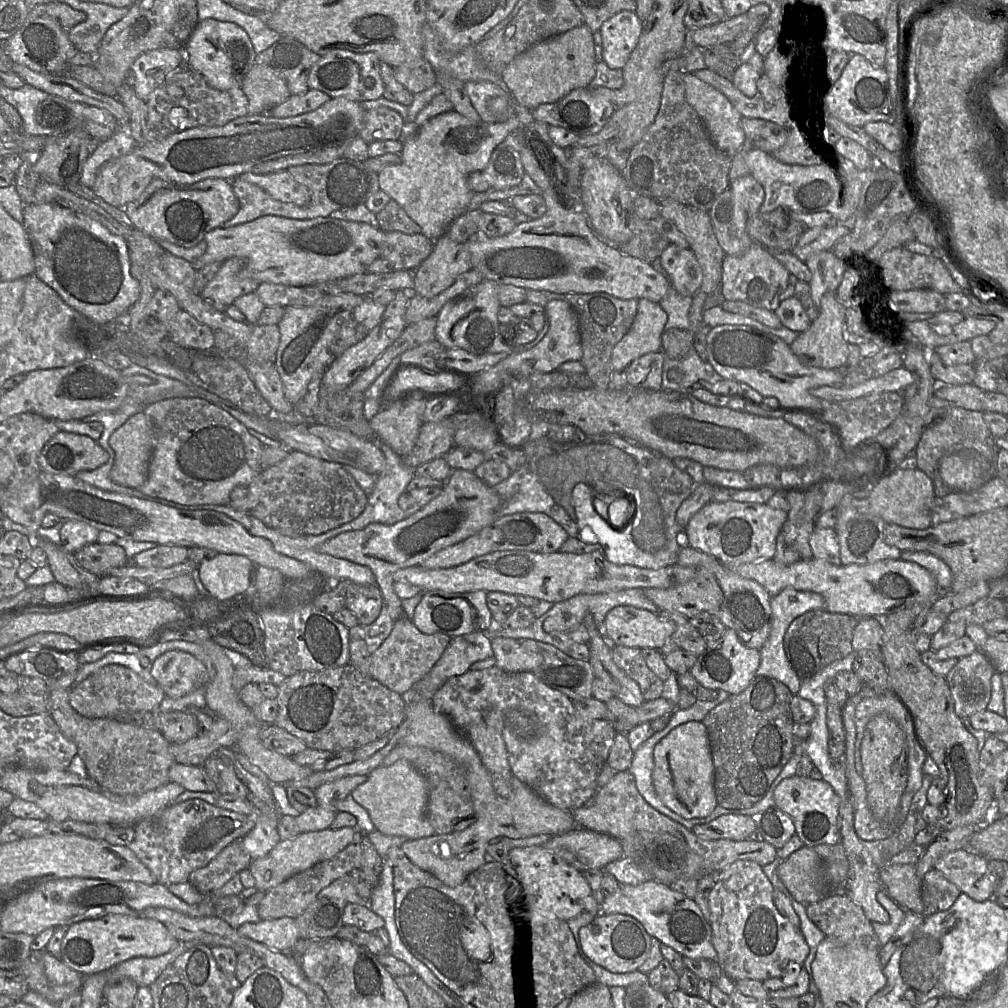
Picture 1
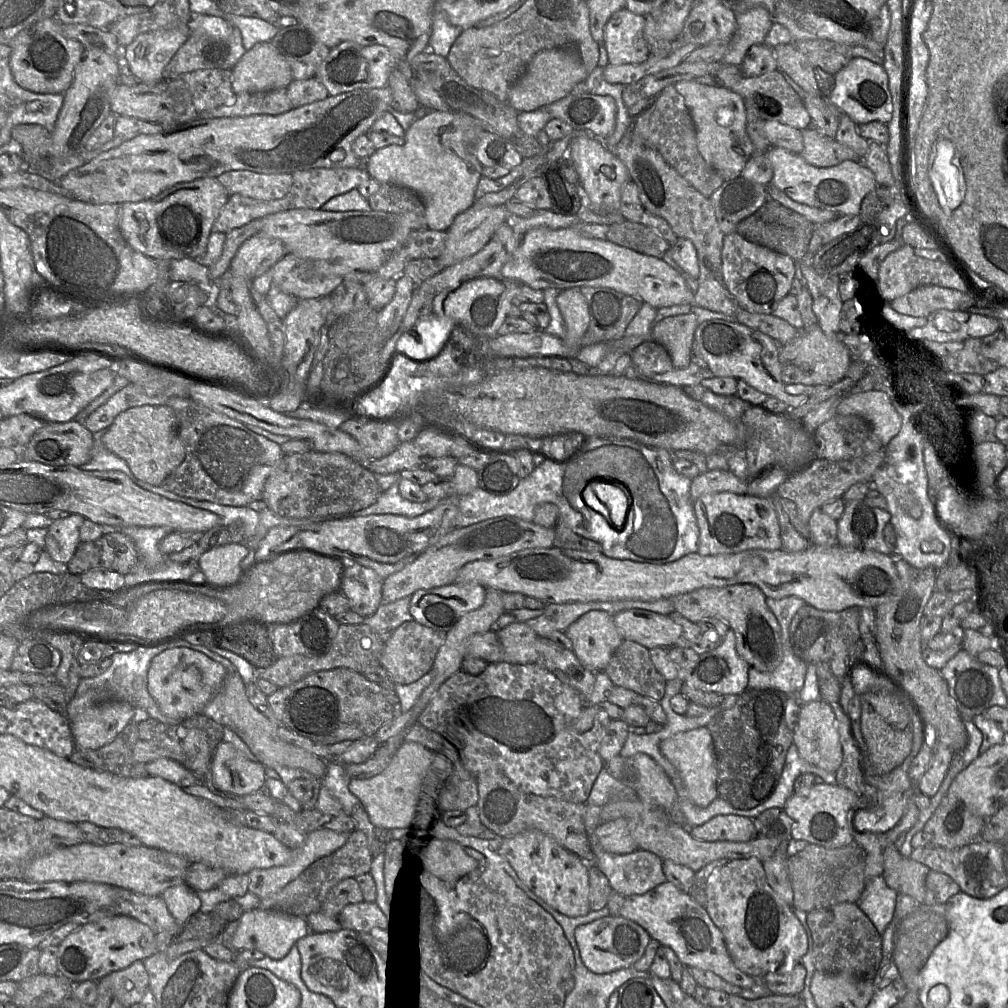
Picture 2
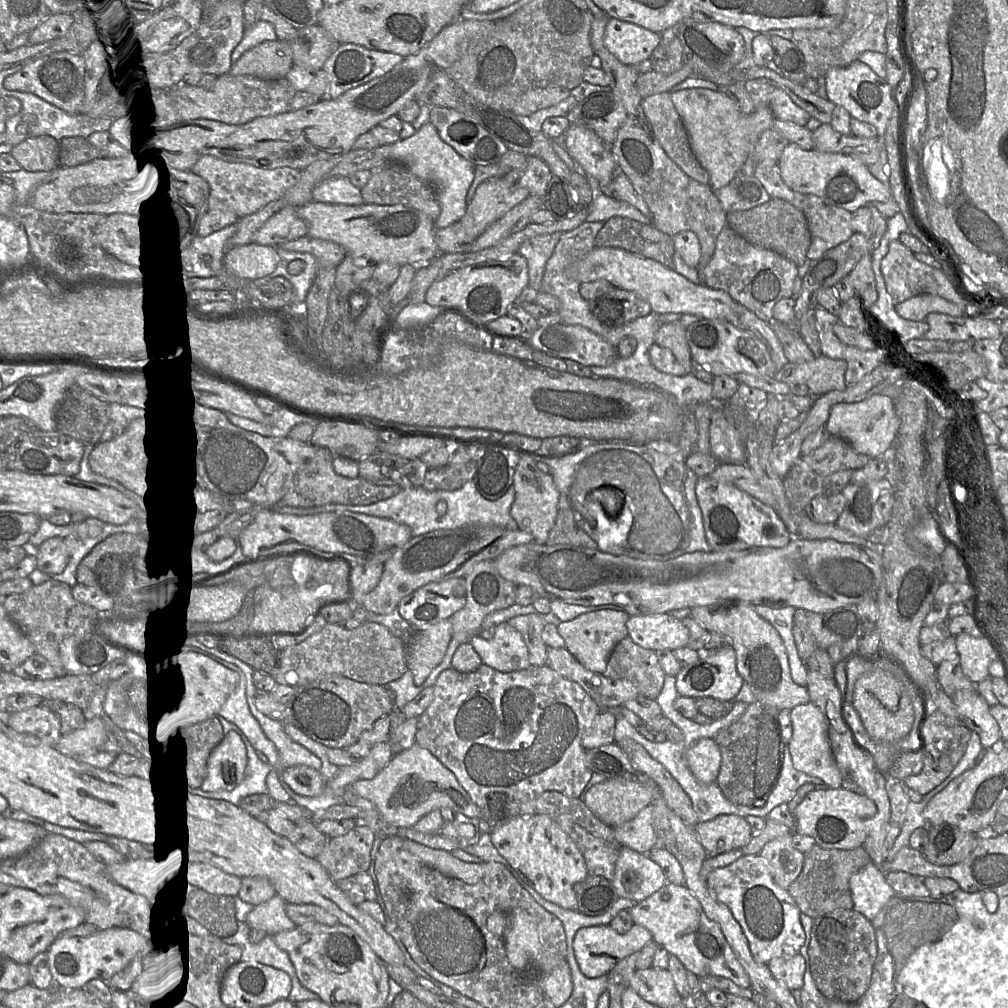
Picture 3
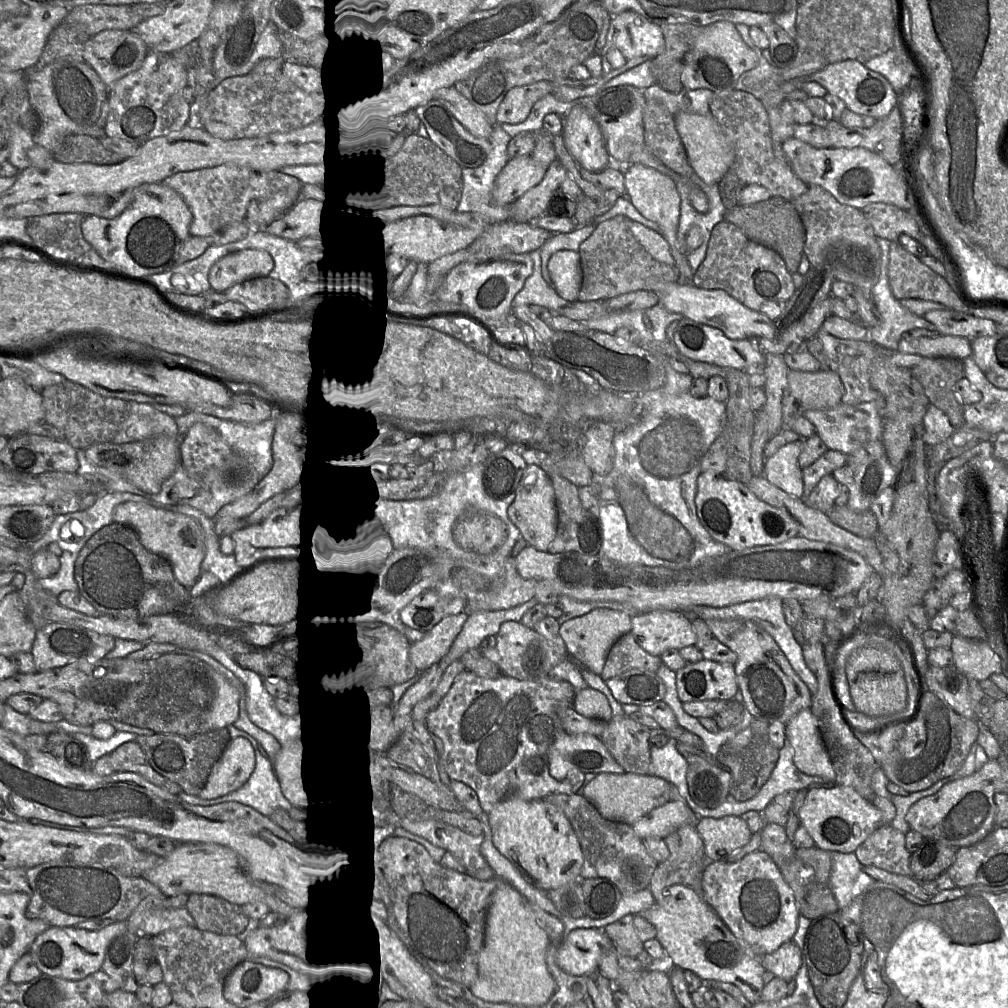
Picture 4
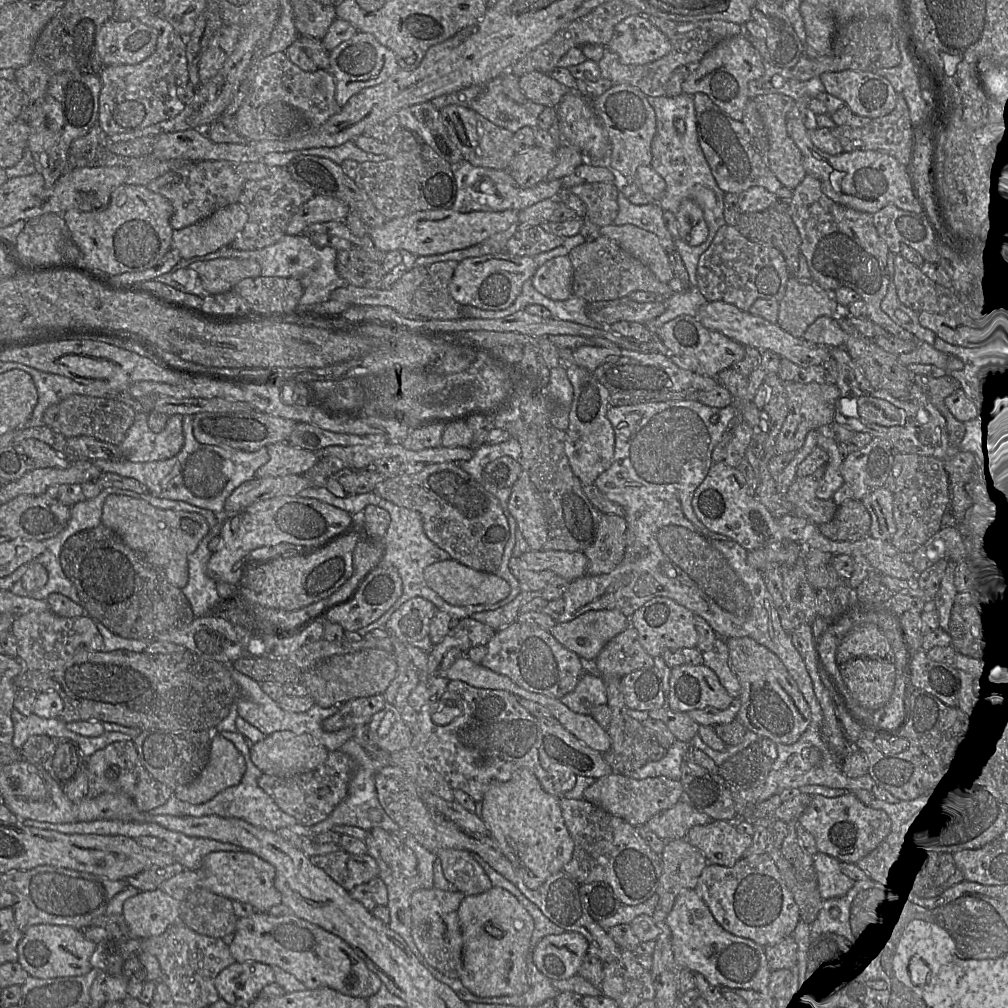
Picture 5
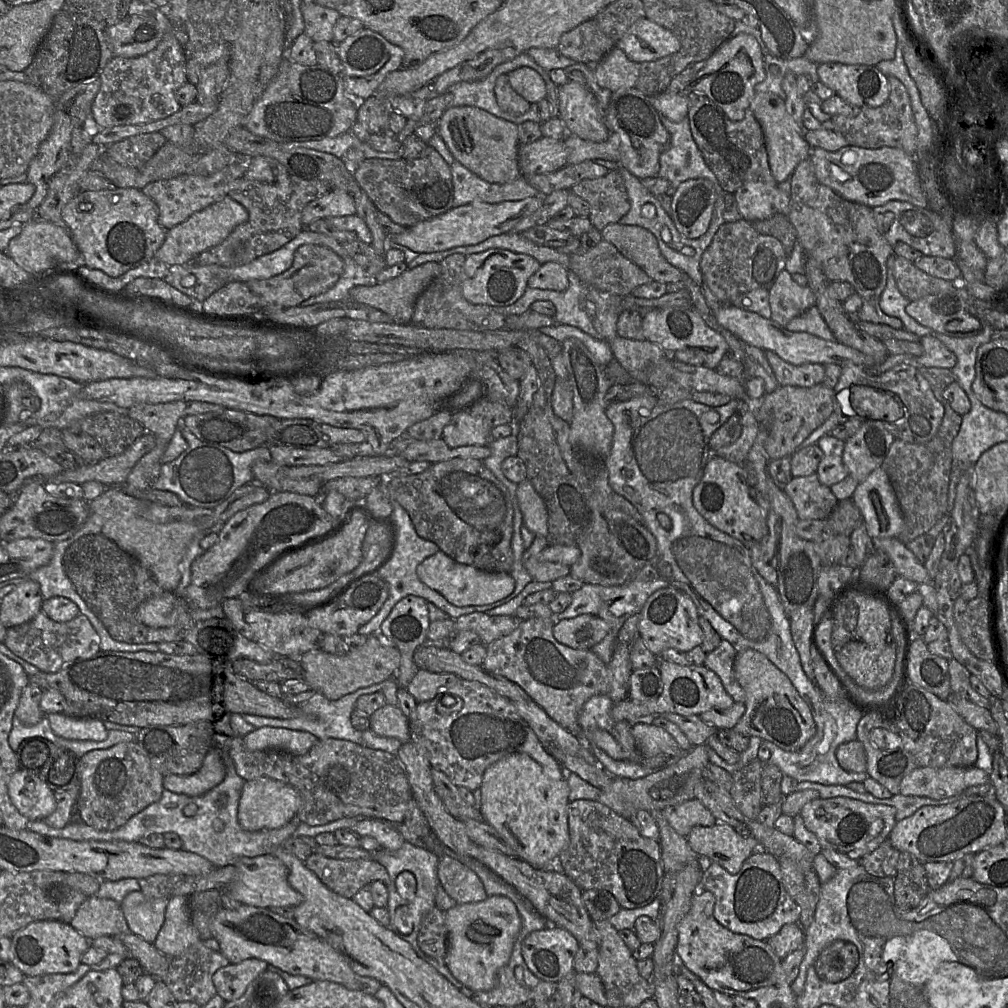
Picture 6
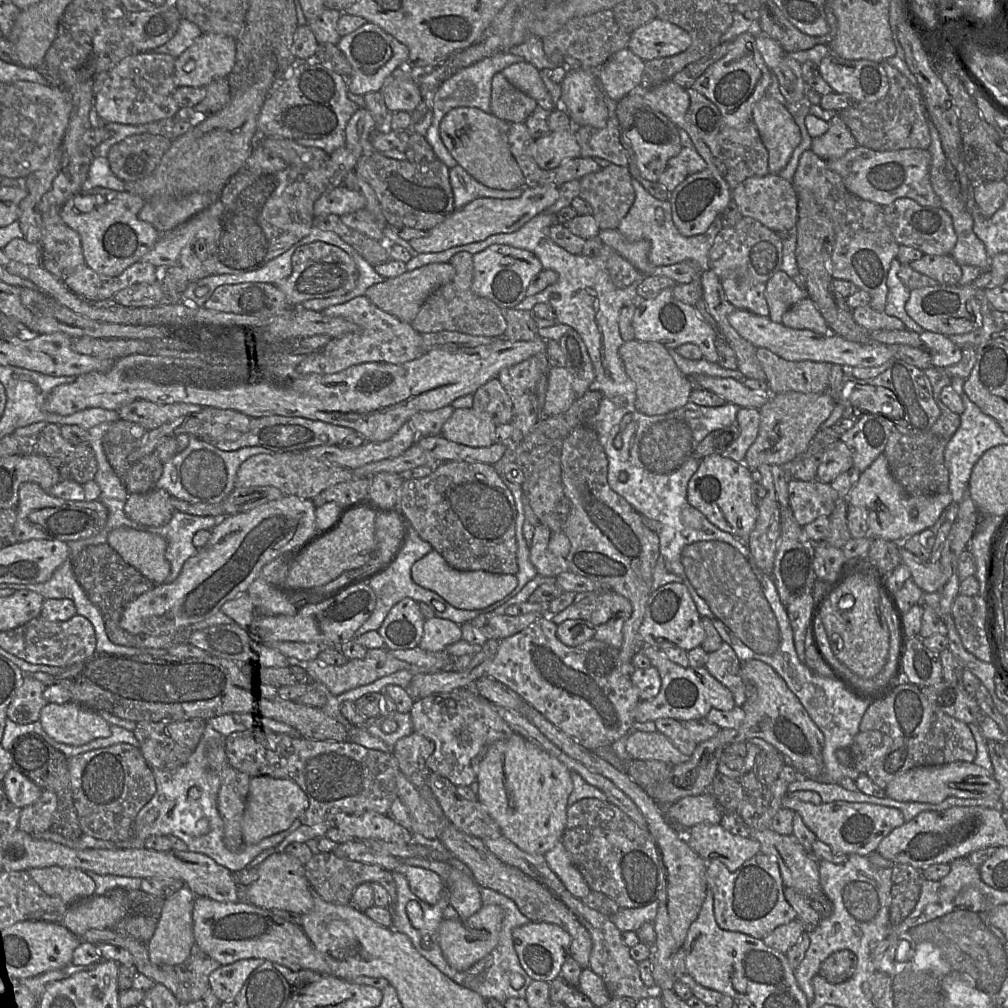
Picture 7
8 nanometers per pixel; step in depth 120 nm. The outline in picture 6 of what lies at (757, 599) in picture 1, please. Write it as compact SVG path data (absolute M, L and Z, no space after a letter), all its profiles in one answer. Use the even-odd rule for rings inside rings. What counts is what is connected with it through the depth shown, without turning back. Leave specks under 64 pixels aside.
M754 649L737 652L734 675L745 691L745 712L733 729L747 737L757 736L787 751L801 749L816 732L811 710L790 679L768 657Z

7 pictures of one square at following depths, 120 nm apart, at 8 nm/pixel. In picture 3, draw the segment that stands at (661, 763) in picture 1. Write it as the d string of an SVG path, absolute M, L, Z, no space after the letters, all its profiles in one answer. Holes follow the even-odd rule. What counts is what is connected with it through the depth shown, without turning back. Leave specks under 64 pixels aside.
M702 738L686 752L688 766L695 778L703 783L716 782L721 766L721 752L713 738Z

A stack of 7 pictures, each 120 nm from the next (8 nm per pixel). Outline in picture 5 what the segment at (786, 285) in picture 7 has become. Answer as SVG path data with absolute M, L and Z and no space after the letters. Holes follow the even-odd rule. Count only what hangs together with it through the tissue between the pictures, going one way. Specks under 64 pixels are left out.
M791 276L779 301L777 323L792 336L802 338L807 328L821 316L837 318L841 309L832 294L814 283L802 284Z

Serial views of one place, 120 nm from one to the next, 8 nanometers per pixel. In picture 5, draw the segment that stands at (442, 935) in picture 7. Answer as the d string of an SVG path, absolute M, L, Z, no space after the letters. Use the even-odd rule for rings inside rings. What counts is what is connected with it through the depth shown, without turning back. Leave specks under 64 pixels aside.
M492 887L482 894L466 896L459 906L458 917L463 938L463 967L459 976L462 984L479 997L515 996L527 992L527 958L531 955L530 941L535 924L518 899L503 888Z

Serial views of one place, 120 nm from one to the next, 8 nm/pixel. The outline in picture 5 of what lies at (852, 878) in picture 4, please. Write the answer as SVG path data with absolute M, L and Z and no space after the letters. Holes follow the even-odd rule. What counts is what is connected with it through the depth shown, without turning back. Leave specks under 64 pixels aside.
M817 851L813 863L823 900L843 896L853 887L855 881L841 871L841 862L837 858Z

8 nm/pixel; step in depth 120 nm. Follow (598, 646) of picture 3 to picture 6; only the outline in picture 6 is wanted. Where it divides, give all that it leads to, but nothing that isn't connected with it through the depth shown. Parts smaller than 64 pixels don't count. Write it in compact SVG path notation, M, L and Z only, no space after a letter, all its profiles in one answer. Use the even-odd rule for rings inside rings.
M582 614L563 619L553 627L553 636L572 649L591 650L610 631L610 625L595 615Z

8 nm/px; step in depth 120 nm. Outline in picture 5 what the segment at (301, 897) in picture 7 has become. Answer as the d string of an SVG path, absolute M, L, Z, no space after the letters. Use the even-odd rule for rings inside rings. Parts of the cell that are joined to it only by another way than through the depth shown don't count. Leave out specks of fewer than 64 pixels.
M212 852L206 856L200 869L201 887L233 901L249 903L258 912L268 912L271 907L282 903L282 895L275 887L275 868L252 852Z

